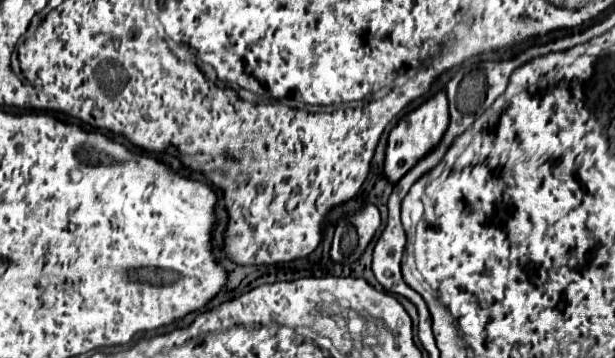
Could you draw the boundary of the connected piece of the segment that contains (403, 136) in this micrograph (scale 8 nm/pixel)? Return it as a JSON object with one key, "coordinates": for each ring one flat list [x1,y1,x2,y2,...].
{"coordinates":[[445,91,437,93,435,97,425,101,421,107,417,107,409,115,405,115,389,133,387,153,385,153,385,177,387,177,387,181,389,183,399,181,399,177,403,177,403,173,413,169,419,159,423,159,427,153,431,153,431,149,435,149,435,145,439,145,447,125,449,125,449,109,447,109]]}

